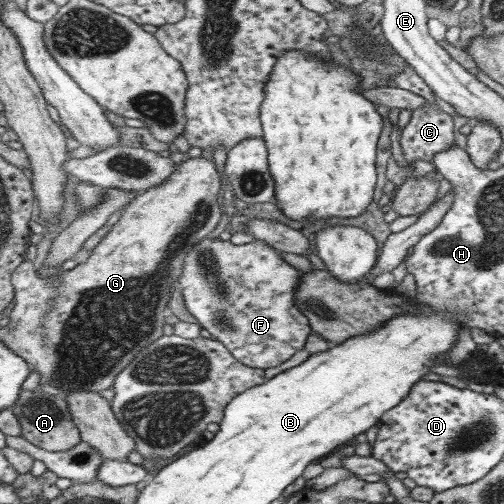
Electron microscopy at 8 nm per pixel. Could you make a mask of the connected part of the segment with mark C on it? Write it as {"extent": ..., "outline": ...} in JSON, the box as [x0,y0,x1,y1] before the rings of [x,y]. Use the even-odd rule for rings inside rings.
{"extent":[393,66,454,164],"outline":[[[408,66],[403,72],[400,72],[393,83],[395,87],[402,87],[414,94],[418,94],[424,101],[425,104],[416,108],[412,112],[412,119],[409,123],[401,130],[400,145],[406,160],[414,164],[415,160],[426,160],[432,162],[434,155],[440,153],[450,145],[454,145],[454,121],[452,121],[452,116],[446,114],[438,106],[436,102],[436,96],[434,91],[430,89],[430,86],[426,85],[426,82],[415,72],[412,66]]]}

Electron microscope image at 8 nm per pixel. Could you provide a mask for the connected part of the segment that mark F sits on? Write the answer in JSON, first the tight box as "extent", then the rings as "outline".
{"extent":[178,236,313,369],"outline":[[[208,236],[196,243],[184,257],[178,283],[189,314],[200,327],[210,332],[212,339],[222,342],[238,362],[252,368],[266,369],[280,366],[298,350],[305,348],[308,335],[313,333],[308,320],[294,304],[294,291],[300,277],[302,272],[287,263],[282,258],[282,252],[266,242],[255,240],[236,245],[229,240]]]}

